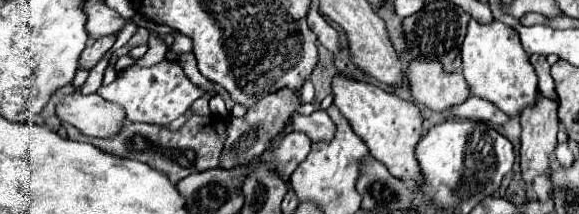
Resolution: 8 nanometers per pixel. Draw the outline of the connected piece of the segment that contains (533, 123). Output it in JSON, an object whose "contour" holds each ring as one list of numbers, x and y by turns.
{"contour":[[539,94,537,104,533,108,523,110,523,114,519,116,521,120,521,178,531,184,539,174,551,174,551,156,555,152,557,146,557,102,545,98]]}

